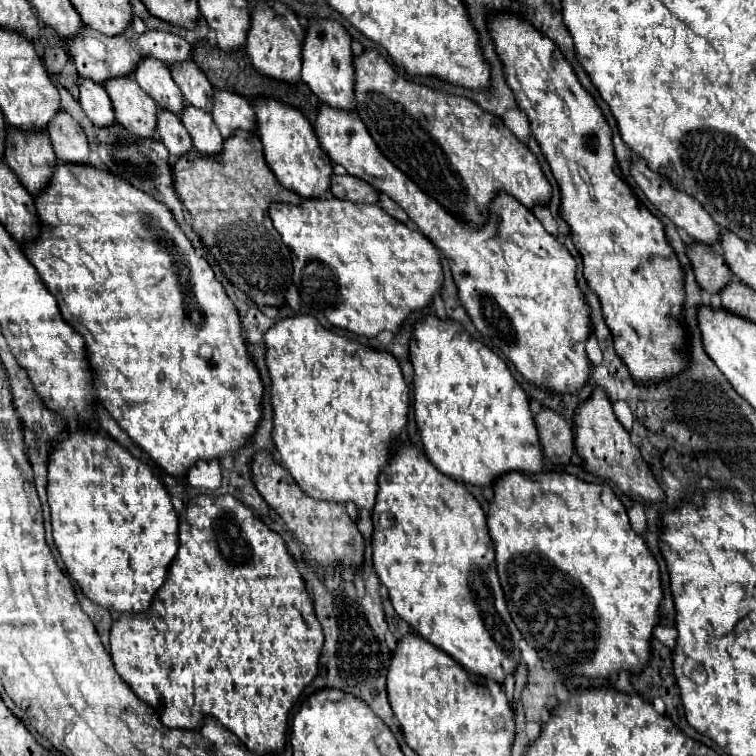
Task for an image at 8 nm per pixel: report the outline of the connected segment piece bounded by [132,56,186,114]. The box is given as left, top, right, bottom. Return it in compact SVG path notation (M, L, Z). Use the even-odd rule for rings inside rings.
M144 56L138 60L136 70L134 70L134 80L138 82L138 86L148 92L158 106L166 106L168 110L180 114L182 108L186 106L180 88L174 84L172 76L170 76L170 68L152 58L152 56Z

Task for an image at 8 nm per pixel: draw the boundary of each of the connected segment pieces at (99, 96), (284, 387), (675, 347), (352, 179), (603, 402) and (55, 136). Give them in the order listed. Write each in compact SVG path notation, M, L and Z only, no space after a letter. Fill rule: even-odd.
M78 78L78 90L80 90L80 106L86 112L86 116L98 124L98 126L108 126L114 122L114 108L110 102L110 96L106 90L96 84L94 80L88 78Z
M298 314L278 320L264 332L266 368L270 372L272 438L282 464L296 484L312 498L330 502L352 502L372 510L380 468L388 462L390 444L400 436L408 422L410 392L400 372L398 360L384 352L326 330L316 316Z
M496 12L488 16L488 34L502 62L506 84L512 88L518 108L528 116L530 132L538 140L544 158L562 190L560 216L570 228L574 248L584 262L584 278L600 300L602 316L614 338L614 350L630 368L630 374L640 384L656 384L664 376L678 374L686 368L684 330L680 322L684 302L684 272L674 256L662 222L636 200L628 184L620 176L612 148L612 130L606 124L594 98L578 82L572 66L562 58L562 52L550 38L542 36L530 22L516 14Z
M344 174L344 176L332 176L330 180L330 192L342 200L350 202L362 202L362 204L376 204L378 192L368 182L362 182L356 176Z
M596 386L592 396L580 402L574 410L574 454L578 456L584 470L602 478L610 478L612 482L616 482L616 486L622 488L622 492L630 496L638 494L650 502L664 496L658 480L650 472L648 462L642 458L640 450L632 444L630 434L614 416L612 404L600 386Z
M58 110L56 116L48 122L46 128L50 142L58 160L88 164L88 140L80 124L64 110Z

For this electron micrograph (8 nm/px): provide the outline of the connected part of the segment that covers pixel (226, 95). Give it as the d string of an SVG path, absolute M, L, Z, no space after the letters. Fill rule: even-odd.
M214 90L212 100L214 104L210 114L222 136L234 134L234 130L246 130L246 132L256 130L254 110L244 96L226 90Z

